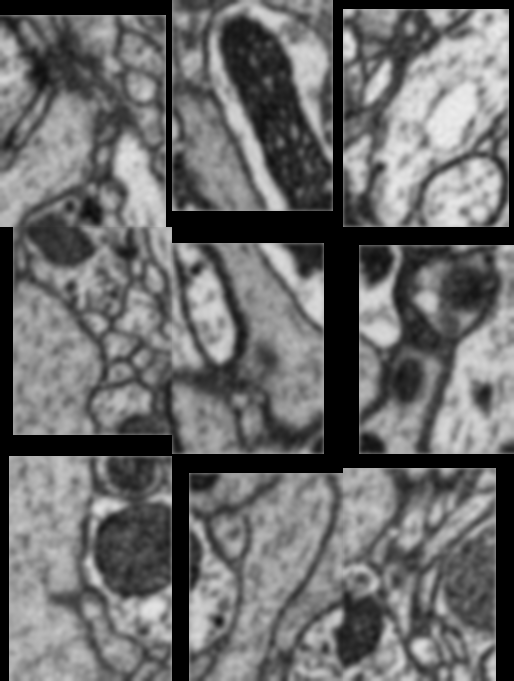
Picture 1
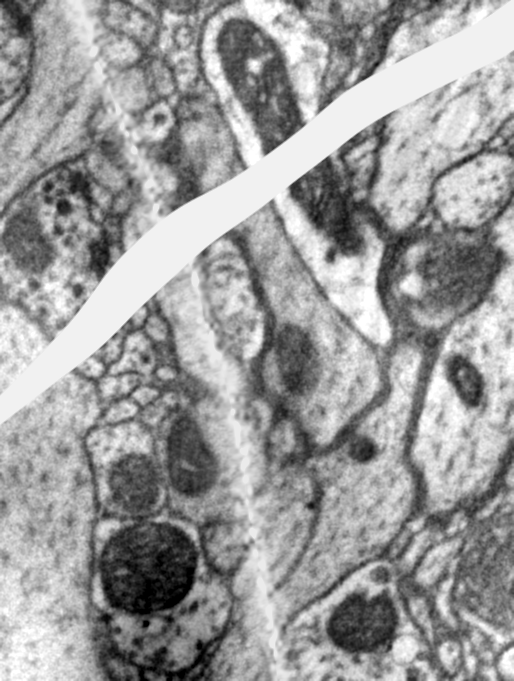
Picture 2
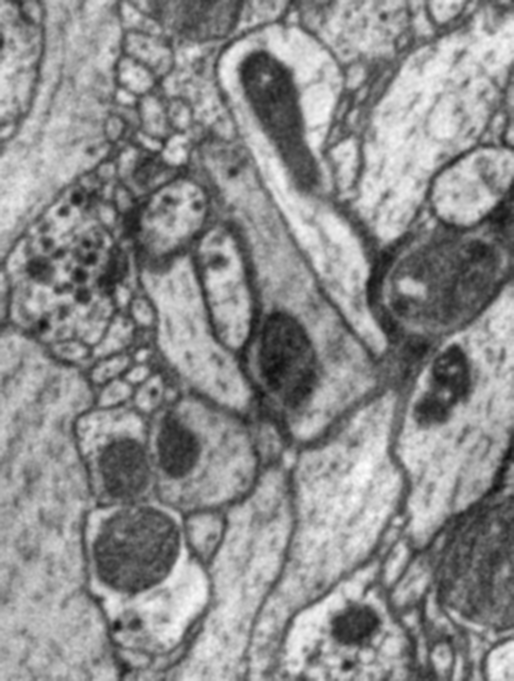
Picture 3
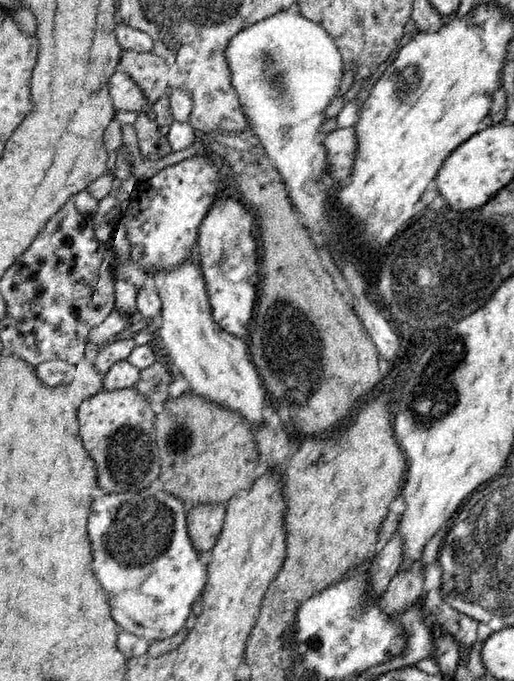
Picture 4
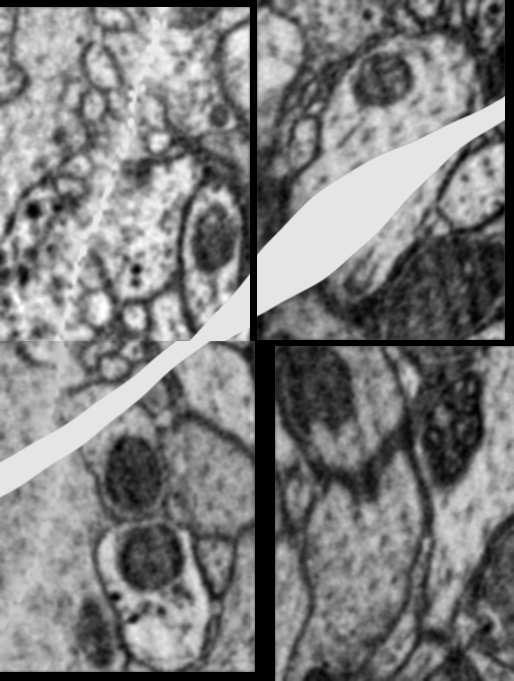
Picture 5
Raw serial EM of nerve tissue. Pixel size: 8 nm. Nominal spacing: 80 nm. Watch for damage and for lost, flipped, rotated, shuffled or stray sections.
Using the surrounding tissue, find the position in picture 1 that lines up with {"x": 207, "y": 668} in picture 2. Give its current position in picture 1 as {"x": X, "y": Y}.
{"x": 211, "y": 665}

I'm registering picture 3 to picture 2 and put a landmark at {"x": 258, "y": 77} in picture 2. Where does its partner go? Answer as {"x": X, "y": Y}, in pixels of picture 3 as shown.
{"x": 273, "y": 101}

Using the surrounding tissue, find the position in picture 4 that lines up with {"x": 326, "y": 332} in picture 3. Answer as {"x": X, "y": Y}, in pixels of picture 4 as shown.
{"x": 331, "y": 315}

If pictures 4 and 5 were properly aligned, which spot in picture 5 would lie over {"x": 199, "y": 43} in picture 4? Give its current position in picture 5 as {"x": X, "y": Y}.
{"x": 177, "y": 41}

